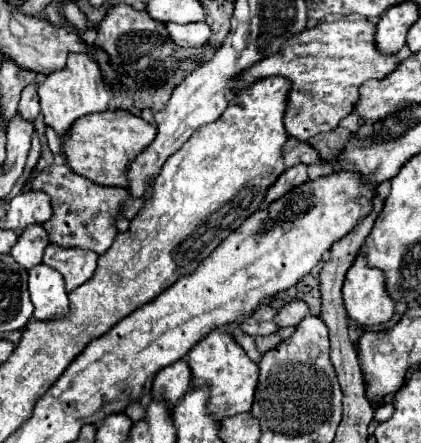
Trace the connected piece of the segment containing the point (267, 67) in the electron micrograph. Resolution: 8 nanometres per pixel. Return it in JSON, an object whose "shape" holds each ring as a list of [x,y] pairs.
{"shape":[[[322,20],[316,28],[292,36],[276,56],[268,56],[240,76],[234,90],[242,90],[268,74],[280,74],[292,82],[288,96],[288,114],[284,124],[288,134],[298,140],[308,140],[320,132],[330,132],[348,116],[358,100],[360,86],[370,78],[384,78],[400,64],[396,54],[382,54],[376,46],[376,26],[362,20]]]}

